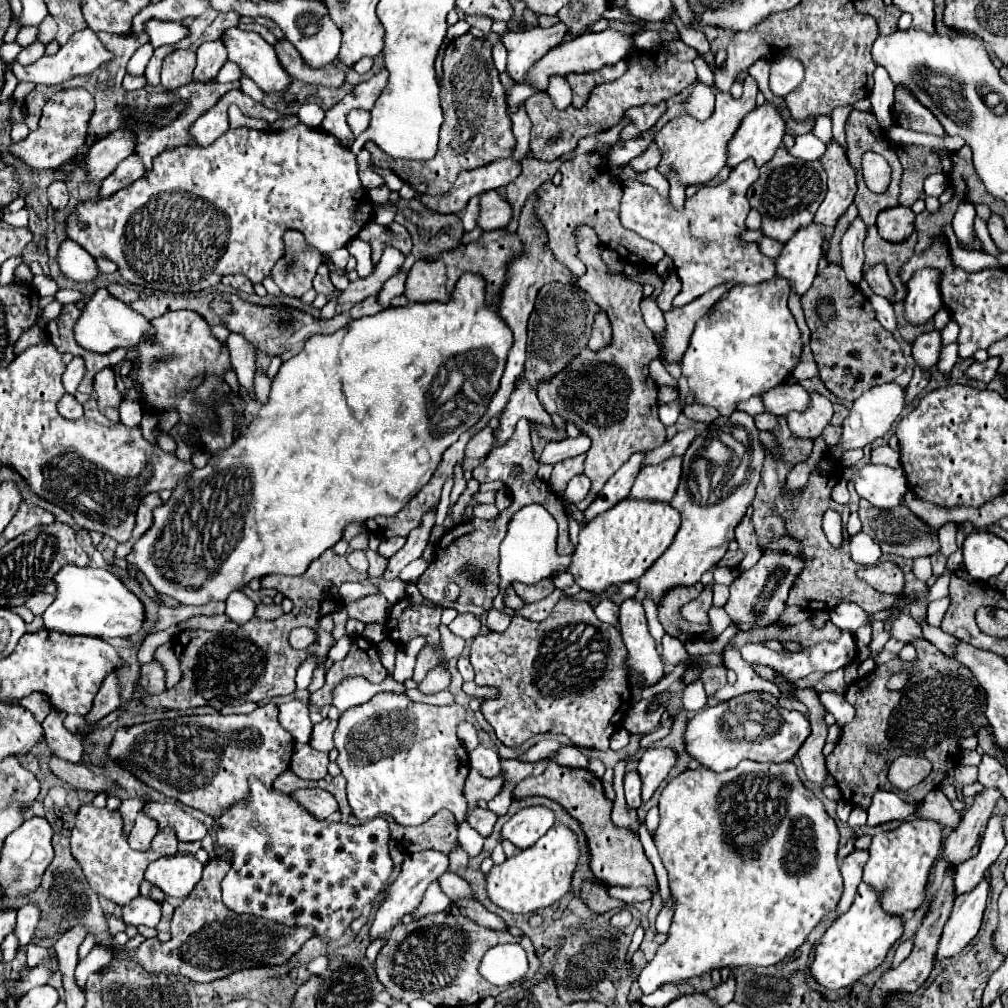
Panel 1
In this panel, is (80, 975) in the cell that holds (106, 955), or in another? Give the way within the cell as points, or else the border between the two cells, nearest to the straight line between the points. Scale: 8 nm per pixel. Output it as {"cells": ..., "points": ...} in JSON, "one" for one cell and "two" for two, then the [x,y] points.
{"cells":"one","points":[[92,963]]}

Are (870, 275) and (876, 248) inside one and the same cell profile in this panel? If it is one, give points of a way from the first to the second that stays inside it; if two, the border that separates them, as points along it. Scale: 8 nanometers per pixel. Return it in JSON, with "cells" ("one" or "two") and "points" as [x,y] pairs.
{"cells":"two","points":[[867,267],[878,263],[883,263],[886,266],[886,271],[888,272],[891,284],[894,286],[894,291],[896,292],[895,296],[890,299]]}

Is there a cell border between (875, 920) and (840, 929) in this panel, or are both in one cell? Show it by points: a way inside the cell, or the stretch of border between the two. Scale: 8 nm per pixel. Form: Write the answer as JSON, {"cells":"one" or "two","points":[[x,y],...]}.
{"cells":"one","points":[[857,921]]}

